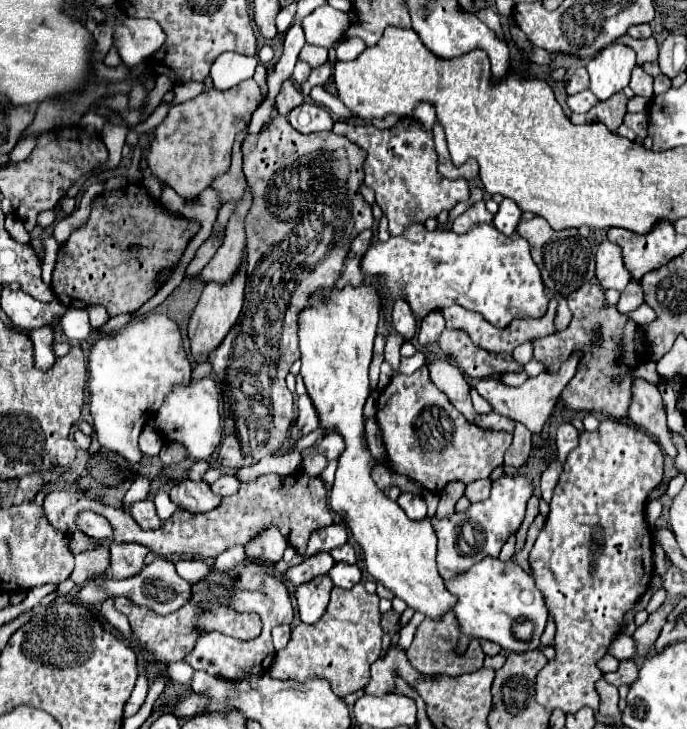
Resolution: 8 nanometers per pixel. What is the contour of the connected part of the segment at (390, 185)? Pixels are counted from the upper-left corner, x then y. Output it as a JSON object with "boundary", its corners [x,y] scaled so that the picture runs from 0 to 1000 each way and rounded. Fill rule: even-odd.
{"boundary":[[[584,162],[584,167],[569,178],[552,178],[543,170],[517,170],[514,167],[488,167],[488,184],[511,189],[520,200],[534,209],[531,219],[531,250],[546,263],[549,280],[566,302],[569,324],[584,324],[587,316],[598,307],[619,305],[622,299],[636,299],[645,288],[656,288],[665,277],[683,274],[683,252],[677,247],[651,247],[636,236],[636,209],[630,200],[630,187],[619,181],[604,162]],[[590,165],[601,170],[590,170]],[[601,181],[601,192],[598,192]]]}

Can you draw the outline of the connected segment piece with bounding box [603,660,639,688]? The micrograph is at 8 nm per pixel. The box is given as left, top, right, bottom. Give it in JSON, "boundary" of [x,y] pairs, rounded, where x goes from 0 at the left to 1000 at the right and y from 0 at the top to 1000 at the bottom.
{"boundary":[[[907,905],[898,922],[889,922],[889,925],[878,927],[878,933],[884,933],[886,938],[892,938],[898,944],[904,938],[921,938],[927,930],[930,930],[930,919],[927,919],[927,914],[924,914],[921,905]]]}

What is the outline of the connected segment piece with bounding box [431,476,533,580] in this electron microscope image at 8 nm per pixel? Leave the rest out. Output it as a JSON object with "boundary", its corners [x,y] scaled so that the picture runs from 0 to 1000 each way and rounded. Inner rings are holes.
{"boundary":[[[729,653],[718,661],[715,680],[703,689],[686,691],[683,700],[674,705],[659,705],[648,713],[627,711],[627,719],[639,738],[639,787],[645,796],[662,796],[668,787],[680,785],[689,774],[700,771],[706,763],[726,763],[732,743],[741,738],[744,730],[755,724],[761,716],[767,686],[776,678],[776,667],[764,653]]]}

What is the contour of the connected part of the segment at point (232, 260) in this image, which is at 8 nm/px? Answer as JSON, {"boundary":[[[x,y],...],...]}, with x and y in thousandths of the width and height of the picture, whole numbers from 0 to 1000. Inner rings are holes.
{"boundary":[[[357,261],[354,274],[342,285],[339,296],[330,305],[330,324],[322,340],[313,346],[307,359],[293,370],[293,381],[298,387],[313,384],[316,390],[330,390],[339,384],[342,373],[348,373],[351,359],[360,343],[360,321],[357,321],[357,296],[365,283],[365,263]]]}

